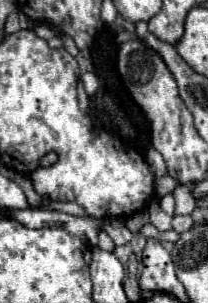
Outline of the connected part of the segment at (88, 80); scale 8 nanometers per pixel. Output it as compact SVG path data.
M85 72L81 75L81 80L83 81L85 92L91 101L90 108L93 109L94 106L92 103L92 98L94 97L99 86L98 77L94 72Z

